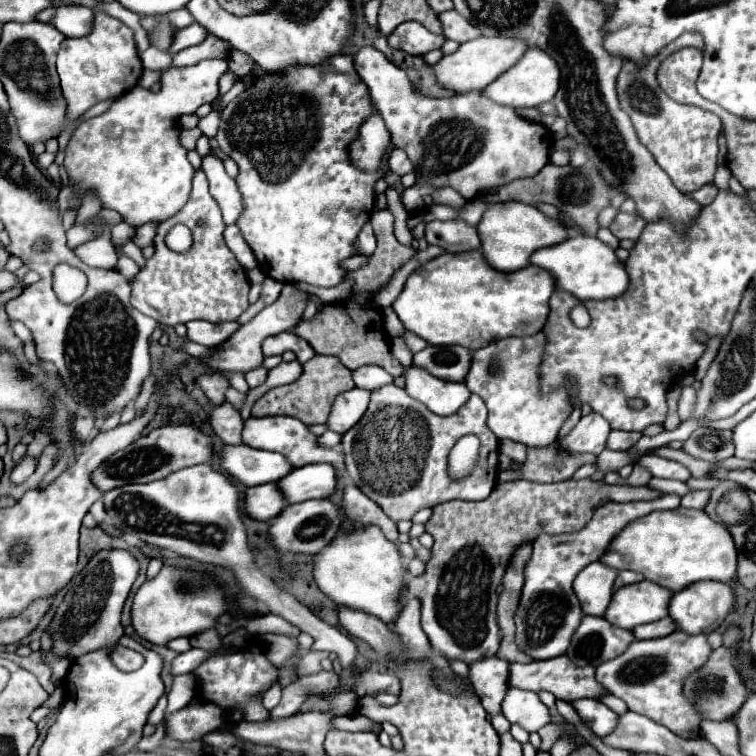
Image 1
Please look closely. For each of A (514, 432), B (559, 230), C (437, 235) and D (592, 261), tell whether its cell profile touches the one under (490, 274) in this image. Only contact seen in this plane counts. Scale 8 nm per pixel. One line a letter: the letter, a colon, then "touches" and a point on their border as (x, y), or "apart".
A: touches (507, 337)
B: touches (499, 269)
C: touches (463, 251)
D: touches (548, 271)

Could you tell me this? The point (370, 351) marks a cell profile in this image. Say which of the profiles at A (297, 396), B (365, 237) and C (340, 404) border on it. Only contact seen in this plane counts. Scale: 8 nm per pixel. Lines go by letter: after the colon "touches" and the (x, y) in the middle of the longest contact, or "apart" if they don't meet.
A: touches (337, 358)
B: touches (375, 238)
C: apart

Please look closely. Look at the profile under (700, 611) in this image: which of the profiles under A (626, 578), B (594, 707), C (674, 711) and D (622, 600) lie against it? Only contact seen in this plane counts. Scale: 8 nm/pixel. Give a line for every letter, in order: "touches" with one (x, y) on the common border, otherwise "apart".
A: apart
B: apart
C: touches (690, 634)
D: touches (668, 604)

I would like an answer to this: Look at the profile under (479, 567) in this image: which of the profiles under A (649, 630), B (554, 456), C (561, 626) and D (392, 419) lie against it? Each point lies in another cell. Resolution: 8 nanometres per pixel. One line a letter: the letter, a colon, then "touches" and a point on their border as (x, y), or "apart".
A: apart
B: touches (534, 481)
C: touches (568, 532)
D: touches (465, 499)

